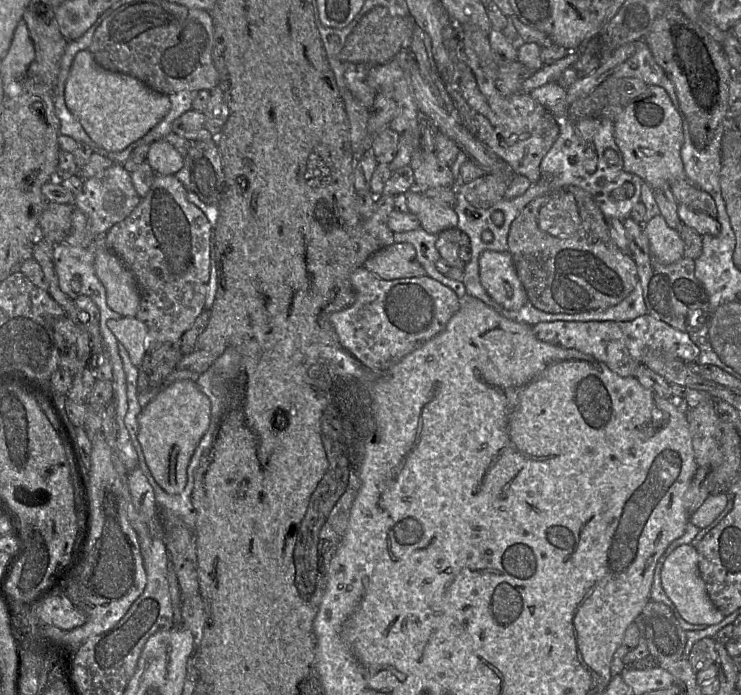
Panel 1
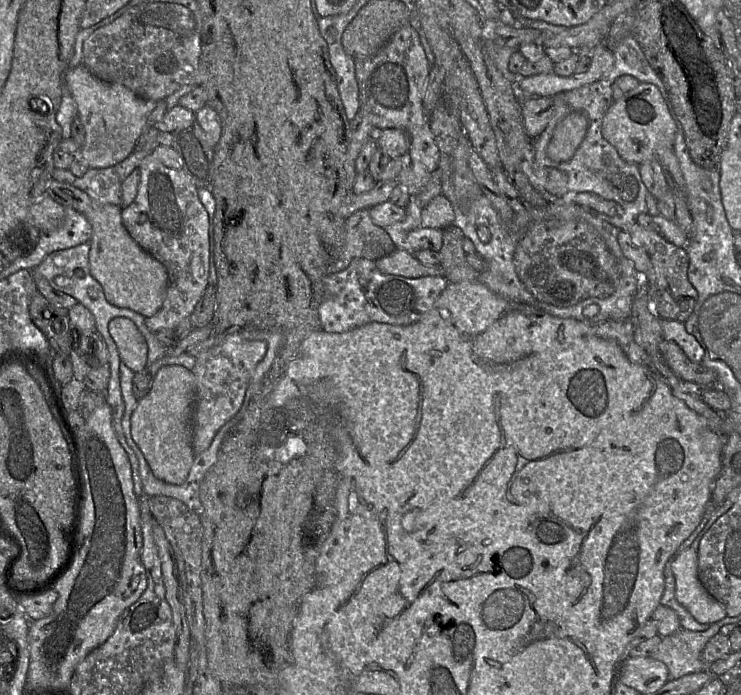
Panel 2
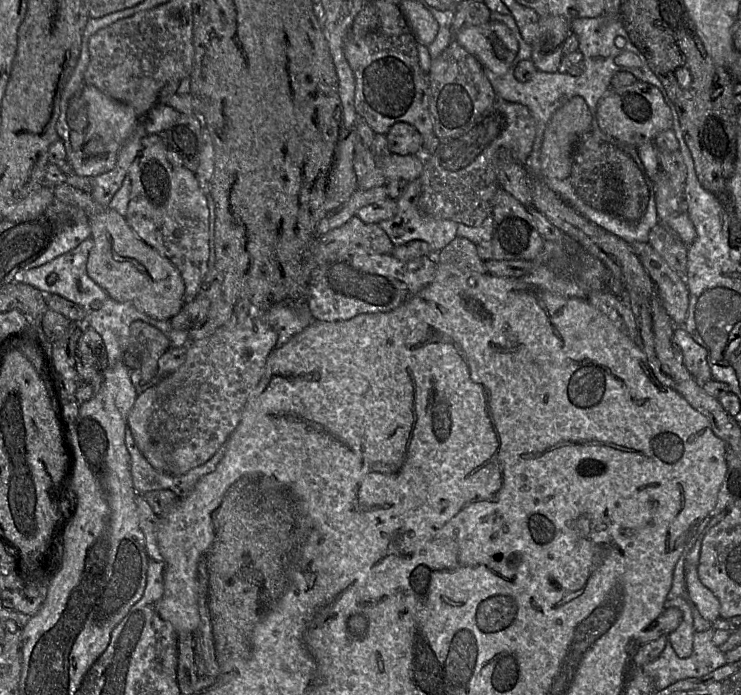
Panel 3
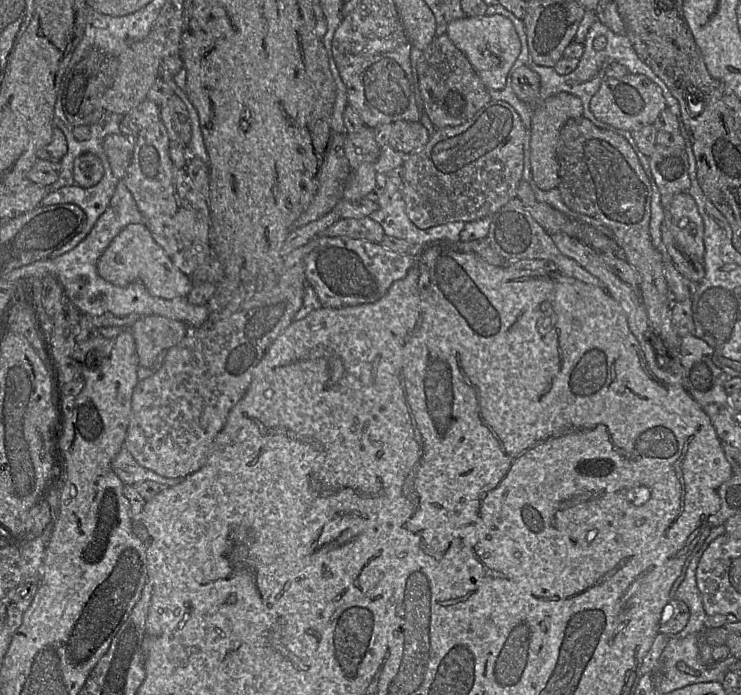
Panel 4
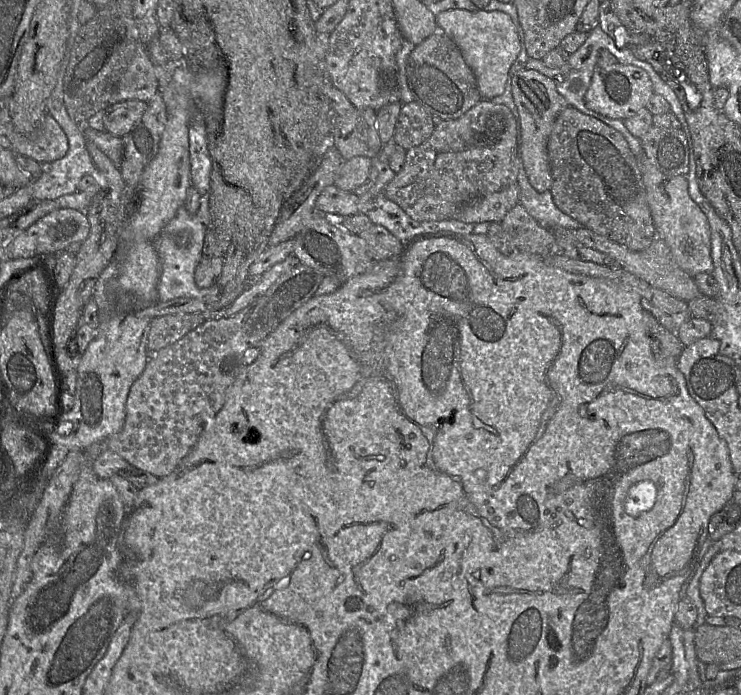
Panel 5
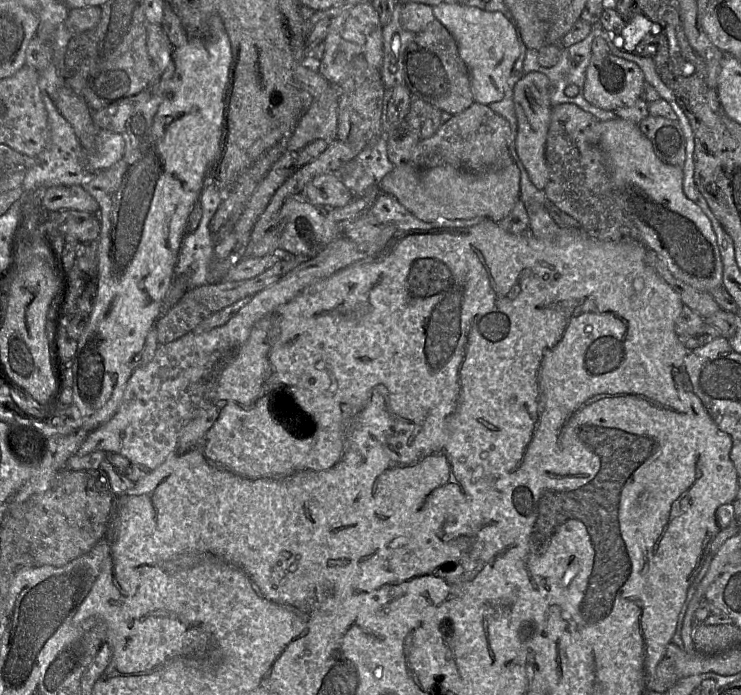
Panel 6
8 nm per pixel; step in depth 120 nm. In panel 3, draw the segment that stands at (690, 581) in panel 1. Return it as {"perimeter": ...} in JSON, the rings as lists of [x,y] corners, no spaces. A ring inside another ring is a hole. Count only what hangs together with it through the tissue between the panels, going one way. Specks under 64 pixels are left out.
{"perimeter":[[[685,564],[685,583],[690,599],[701,616],[713,623],[720,617],[720,602],[699,580],[697,566]]]}

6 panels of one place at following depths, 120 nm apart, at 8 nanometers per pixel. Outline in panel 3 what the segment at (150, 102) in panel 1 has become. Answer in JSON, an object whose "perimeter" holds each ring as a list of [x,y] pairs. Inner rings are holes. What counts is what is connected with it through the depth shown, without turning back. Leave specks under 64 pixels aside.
{"perimeter":[[[85,83],[81,95],[87,103],[88,126],[83,143],[73,153],[71,167],[78,176],[96,177],[115,167],[120,149],[135,132],[140,118],[131,106],[113,100],[92,85]]]}

